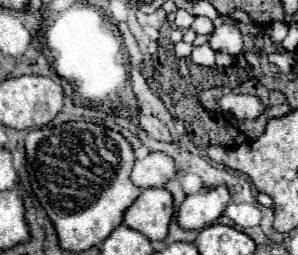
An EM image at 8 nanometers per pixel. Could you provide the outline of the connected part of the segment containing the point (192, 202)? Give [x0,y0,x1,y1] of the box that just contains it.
[178,186,232,230]

